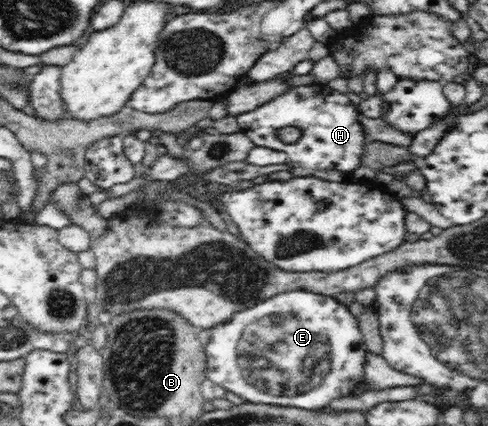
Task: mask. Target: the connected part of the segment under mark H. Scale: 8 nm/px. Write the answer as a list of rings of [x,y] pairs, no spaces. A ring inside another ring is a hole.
[[[330,87],[292,88],[248,112],[235,118],[240,133],[246,135],[258,147],[288,154],[289,161],[294,165],[312,171],[336,169],[344,173],[353,172],[361,165],[363,147],[369,139],[364,134],[362,124],[358,122],[356,107],[345,94]],[[284,127],[299,129],[302,137],[294,143],[282,142],[277,133]]]

